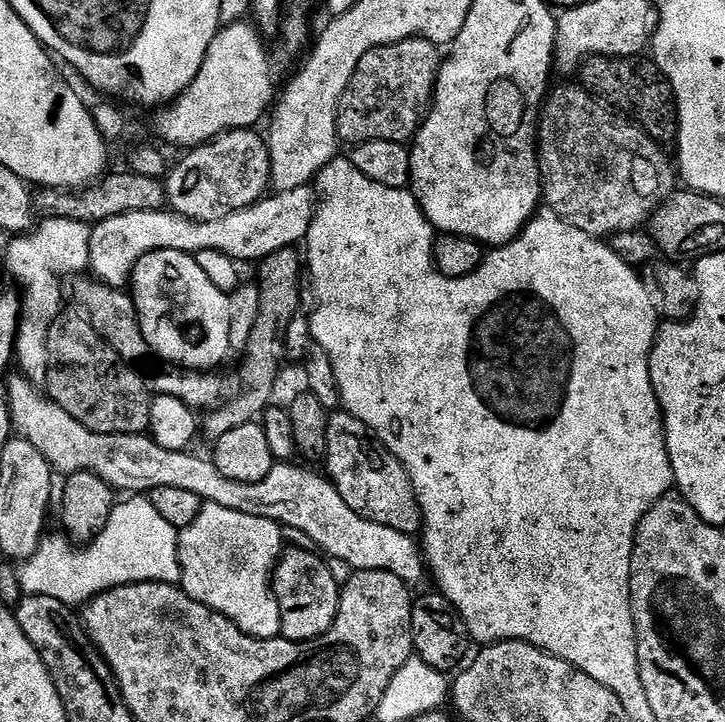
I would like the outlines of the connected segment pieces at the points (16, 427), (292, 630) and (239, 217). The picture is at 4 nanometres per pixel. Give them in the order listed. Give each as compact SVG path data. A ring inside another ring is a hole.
M9 375L6 383L8 414L12 420L13 433L19 439L30 442L30 446L34 446L34 450L38 450L38 454L42 454L42 458L46 458L46 462L57 473L93 472L111 488L121 493L128 492L124 494L147 494L158 486L190 490L198 494L202 502L226 506L226 510L238 510L238 514L266 518L285 529L293 528L309 540L309 545L317 544L312 546L325 557L333 561L341 560L349 564L349 569L357 572L386 570L402 578L402 582L409 586L416 586L426 576L426 561L421 545L413 537L398 530L390 530L390 526L378 526L378 522L370 522L354 514L354 510L342 502L342 494L338 494L327 475L320 473L319 476L308 468L299 468L296 462L276 462L262 482L234 482L232 478L222 475L211 459L191 456L188 450L166 450L158 446L151 435L92 432L70 418L62 406L55 404L25 376Z
M285 547L272 569L272 593L282 618L280 636L285 640L316 640L326 635L340 605L342 584L328 569L329 561L323 555L304 548Z
M311 187L295 188L265 195L264 199L237 212L214 218L214 222L198 222L179 216L171 210L131 212L106 218L92 228L87 271L95 279L115 288L124 288L132 272L146 254L163 248L195 254L200 251L220 251L232 261L265 260L283 248L299 245L307 237L316 213L318 197Z

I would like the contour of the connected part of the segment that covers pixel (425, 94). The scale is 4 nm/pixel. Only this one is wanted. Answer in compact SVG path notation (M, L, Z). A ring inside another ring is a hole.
M417 36L406 38L402 42L378 46L367 52L362 62L358 62L340 99L336 111L337 137L343 143L345 140L348 146L355 146L362 142L398 142L407 145L415 140L421 122L428 115L428 109L432 107L432 91L436 88L436 75L440 73L441 63L441 49Z

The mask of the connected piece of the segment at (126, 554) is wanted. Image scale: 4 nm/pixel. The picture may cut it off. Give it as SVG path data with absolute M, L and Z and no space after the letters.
M128 498L125 502L117 503L110 514L110 522L93 538L92 543L79 548L67 535L45 535L40 541L38 550L19 565L20 585L29 596L45 596L58 598L58 602L69 606L83 606L98 594L111 588L126 586L127 584L141 584L142 582L158 582L159 584L179 585L180 559L178 558L178 530L161 518L158 510L147 498Z

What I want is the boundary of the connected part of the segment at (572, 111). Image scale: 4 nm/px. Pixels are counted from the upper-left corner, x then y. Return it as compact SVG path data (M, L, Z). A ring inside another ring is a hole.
M575 87L560 88L557 92L555 89L540 109L538 159L543 203L568 224L597 238L643 229L660 203L667 200L677 187L678 172L673 157L668 157L664 153L665 145L648 135L635 120L605 106L584 87Z

